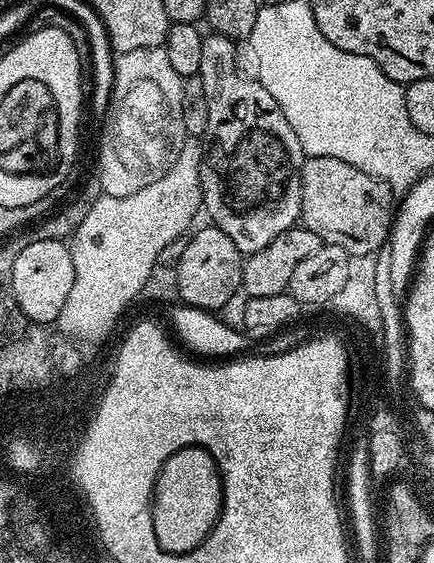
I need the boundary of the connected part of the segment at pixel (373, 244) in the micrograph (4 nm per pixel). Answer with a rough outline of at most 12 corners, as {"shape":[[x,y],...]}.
{"shape":[[343,163],[300,167],[300,224],[350,257],[376,255],[388,183]]}

